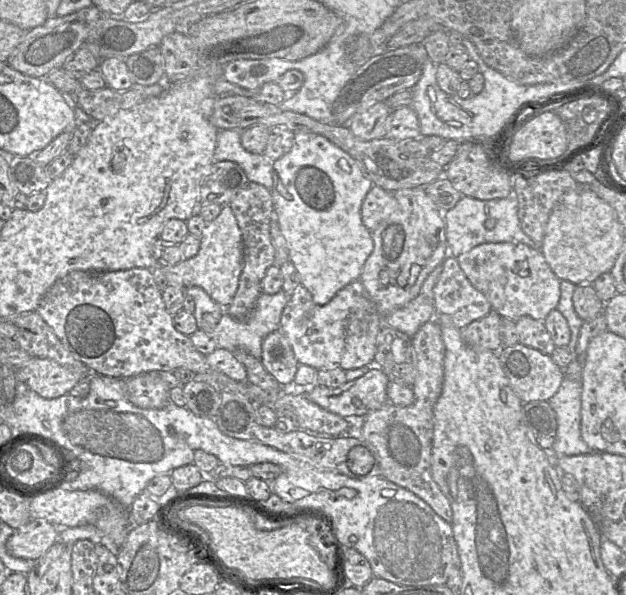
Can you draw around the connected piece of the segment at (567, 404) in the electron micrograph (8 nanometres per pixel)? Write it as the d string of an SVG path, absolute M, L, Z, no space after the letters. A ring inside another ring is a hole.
M582 373L578 374L565 374L564 380L556 392L556 394L548 400L551 407L556 413L557 416L557 435L555 439L555 443L553 444L553 451L554 451L554 458L557 456L575 456L581 454L589 454L592 452L600 452L600 451L593 451L582 439L581 436L581 404L582 404Z

